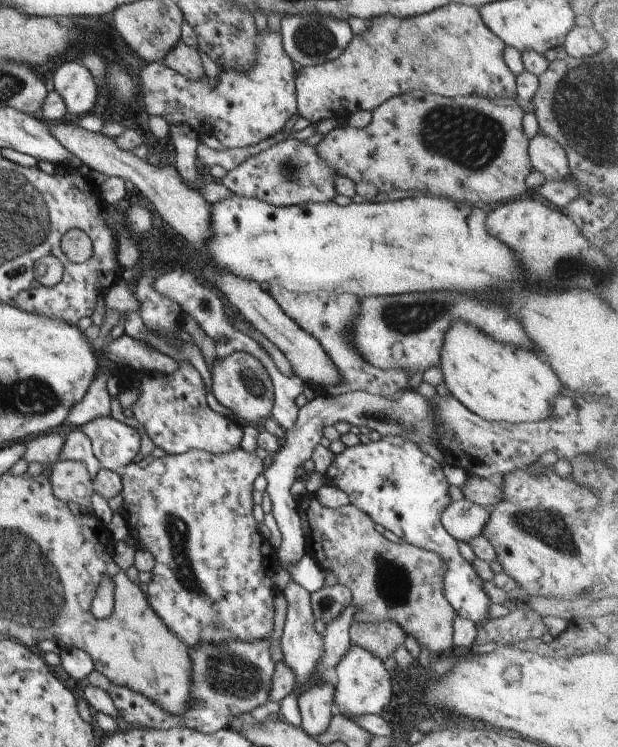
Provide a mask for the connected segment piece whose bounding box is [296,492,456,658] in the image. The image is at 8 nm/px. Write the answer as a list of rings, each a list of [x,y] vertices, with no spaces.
[[[306,494],[296,502],[296,516],[304,535],[304,554],[310,556],[323,573],[333,574],[337,585],[347,588],[350,604],[356,607],[352,623],[367,624],[388,621],[394,623],[404,635],[411,635],[421,649],[436,658],[447,648],[452,648],[452,621],[456,616],[442,592],[442,579],[446,574],[446,562],[432,551],[401,541],[388,542],[373,529],[367,514],[361,513],[350,503],[339,508],[326,508],[315,495]]]

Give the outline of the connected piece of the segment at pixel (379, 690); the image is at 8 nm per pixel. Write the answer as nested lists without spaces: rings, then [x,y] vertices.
[[[353,644],[349,652],[337,662],[331,682],[334,713],[349,721],[364,715],[380,716],[393,696],[388,673],[383,667],[382,661],[369,654],[366,649]]]

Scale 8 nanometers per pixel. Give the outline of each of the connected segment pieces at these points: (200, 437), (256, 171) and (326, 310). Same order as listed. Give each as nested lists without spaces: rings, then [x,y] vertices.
[[[176,361],[179,370],[172,374],[156,371],[132,371],[118,368],[117,377],[122,388],[139,387],[140,396],[130,406],[133,417],[141,423],[143,430],[157,448],[166,455],[185,453],[190,449],[200,449],[213,455],[227,453],[239,448],[242,427],[236,420],[220,416],[210,410],[205,400],[203,382],[198,372],[187,362]]]
[[[293,138],[281,142],[267,142],[267,147],[252,155],[219,180],[227,191],[243,197],[256,197],[275,207],[304,203],[325,203],[336,196],[334,188],[337,172],[318,156],[315,146],[307,146]]]
[[[278,287],[267,289],[267,292],[289,319],[293,320],[305,333],[308,333],[319,342],[325,355],[337,368],[340,375],[340,384],[337,387],[321,389],[311,385],[314,390],[318,391],[318,396],[324,397],[327,395],[332,397],[350,391],[362,391],[369,392],[371,395],[386,397],[393,396],[399,390],[406,391],[409,388],[407,384],[409,376],[406,372],[397,369],[378,370],[365,363],[348,344],[346,330],[354,321],[351,316],[356,316],[353,312],[355,312],[355,306],[358,308],[359,298],[345,293],[336,294],[324,291],[299,293]]]

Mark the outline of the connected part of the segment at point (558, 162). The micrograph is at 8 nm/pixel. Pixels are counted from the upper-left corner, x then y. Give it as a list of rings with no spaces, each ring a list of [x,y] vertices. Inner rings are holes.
[[[536,136],[528,142],[528,162],[545,181],[563,181],[570,171],[564,151],[548,137]]]

